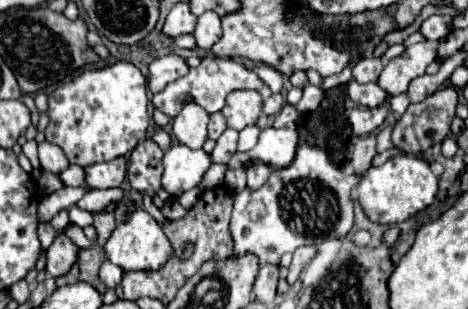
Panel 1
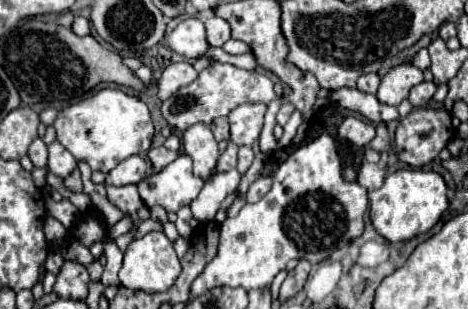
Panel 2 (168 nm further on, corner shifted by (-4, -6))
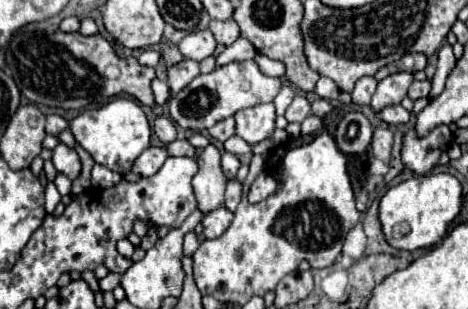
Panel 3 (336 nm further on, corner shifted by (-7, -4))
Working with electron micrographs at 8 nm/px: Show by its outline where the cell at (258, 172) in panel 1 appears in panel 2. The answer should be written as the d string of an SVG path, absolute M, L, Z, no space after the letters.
M260 176L260 178L250 186L250 190L248 190L248 194L246 194L246 200L248 200L248 202L258 202L258 200L270 190L270 186L272 186L272 178L270 178L270 176Z

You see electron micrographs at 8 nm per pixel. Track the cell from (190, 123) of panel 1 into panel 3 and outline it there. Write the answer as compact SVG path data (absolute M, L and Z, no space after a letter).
M213 144L207 146L201 156L197 156L197 164L199 172L193 178L193 190L197 198L197 208L205 216L223 206L227 178L221 170L221 154Z

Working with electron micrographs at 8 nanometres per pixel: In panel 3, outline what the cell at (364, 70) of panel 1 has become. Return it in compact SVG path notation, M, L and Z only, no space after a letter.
M365 76L363 80L359 80L359 82L355 84L355 90L351 92L353 102L359 104L359 106L369 104L369 102L371 102L371 96L373 96L373 92L375 92L375 88L377 88L377 80L371 78L371 76Z

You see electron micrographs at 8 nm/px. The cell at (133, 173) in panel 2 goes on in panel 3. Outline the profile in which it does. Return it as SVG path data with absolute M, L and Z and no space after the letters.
M151 146L135 160L133 172L139 176L153 176L167 158L169 158L169 152L165 146Z

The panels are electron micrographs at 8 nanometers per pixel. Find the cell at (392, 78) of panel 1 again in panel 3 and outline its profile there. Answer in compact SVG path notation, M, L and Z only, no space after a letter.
M397 72L397 74L383 78L377 84L377 90L371 100L371 108L375 112L379 112L385 106L401 104L401 100L407 96L407 88L411 82L413 82L413 74L409 74L409 72Z

